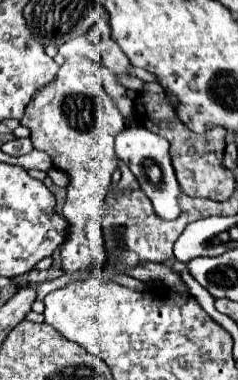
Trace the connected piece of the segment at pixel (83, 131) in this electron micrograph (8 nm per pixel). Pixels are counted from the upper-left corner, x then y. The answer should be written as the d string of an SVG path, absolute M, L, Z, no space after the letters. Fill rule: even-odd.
M85 57L65 59L53 81L39 89L25 107L21 125L31 131L29 139L33 147L45 151L53 159L53 165L65 169L71 177L63 205L63 215L71 223L71 239L61 247L63 273L103 271L107 267L103 233L95 223L87 227L87 219L101 219L103 199L117 169L113 137L125 129L125 119L117 103L107 95L97 65Z

